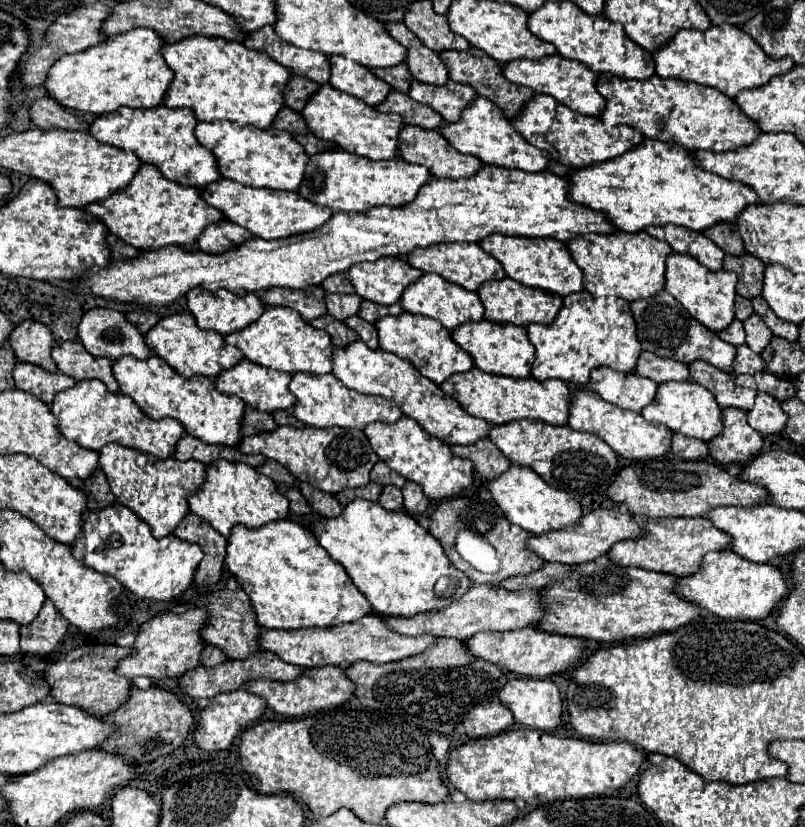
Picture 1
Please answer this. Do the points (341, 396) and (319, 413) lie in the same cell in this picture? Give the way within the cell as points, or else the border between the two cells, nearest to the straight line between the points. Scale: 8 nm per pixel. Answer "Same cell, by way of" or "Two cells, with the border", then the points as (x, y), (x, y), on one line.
Same cell, by way of (333, 408)

